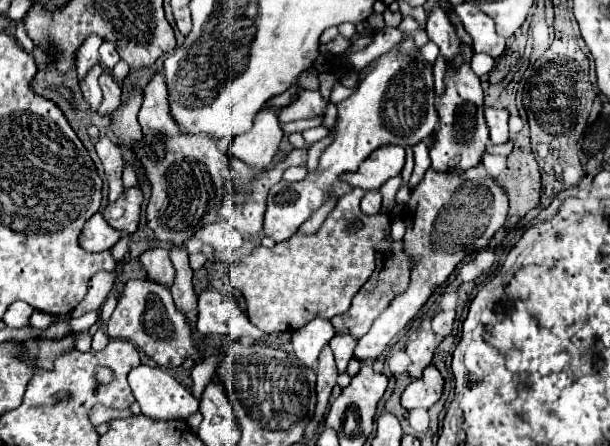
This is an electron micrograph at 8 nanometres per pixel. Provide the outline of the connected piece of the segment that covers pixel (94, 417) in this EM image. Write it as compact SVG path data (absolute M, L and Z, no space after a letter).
M93 407L93 411L89 413L91 421L95 425L99 423L105 423L105 421L111 421L111 419L127 419L127 417L133 417L133 413L129 409L125 411L119 411L119 409L109 409L109 407Z

